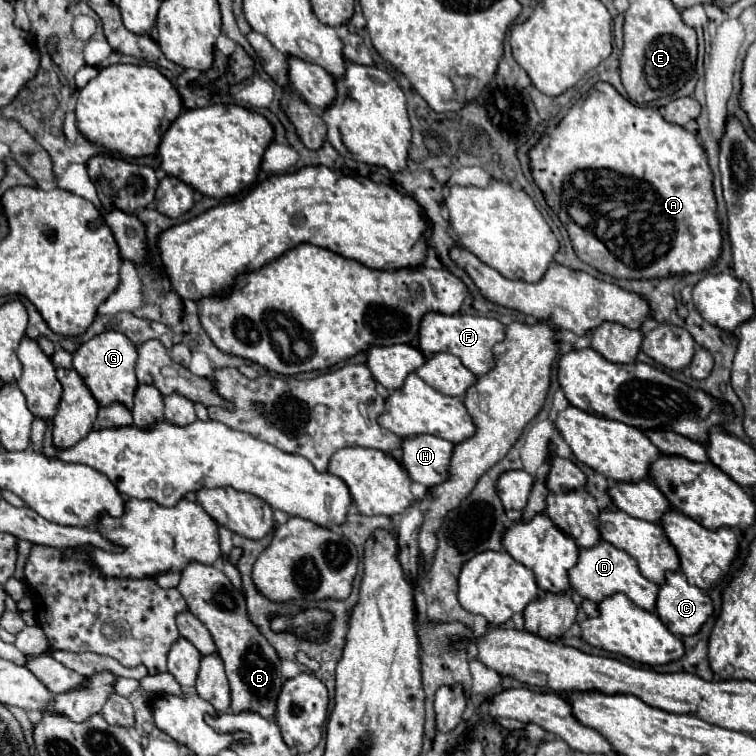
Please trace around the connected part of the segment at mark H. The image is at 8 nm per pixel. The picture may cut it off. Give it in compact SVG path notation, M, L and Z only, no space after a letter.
M412 435L402 439L402 467L410 479L434 487L446 479L452 443L436 435Z

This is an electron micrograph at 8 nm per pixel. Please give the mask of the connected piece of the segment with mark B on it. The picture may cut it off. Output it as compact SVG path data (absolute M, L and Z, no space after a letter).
M190 563L182 571L182 579L176 587L184 597L188 609L200 619L200 623L210 631L218 655L224 661L224 669L230 681L232 693L232 711L256 711L262 717L274 717L276 697L284 683L284 675L280 673L280 657L268 639L258 631L258 627L250 621L246 609L246 597L234 589L230 579L212 565Z

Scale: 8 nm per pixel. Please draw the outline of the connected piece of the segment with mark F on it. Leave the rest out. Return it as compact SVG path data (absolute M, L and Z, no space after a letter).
M426 313L420 321L418 347L424 353L448 351L456 355L474 375L484 375L494 367L492 347L494 343L504 339L504 325L492 317L474 317L474 315L442 315L442 313Z

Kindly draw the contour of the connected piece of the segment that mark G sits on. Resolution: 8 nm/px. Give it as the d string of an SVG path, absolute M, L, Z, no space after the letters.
M104 331L92 337L90 341L82 343L74 351L74 369L82 375L84 383L88 385L88 389L92 391L92 395L100 405L118 401L126 403L126 407L132 407L132 397L138 387L134 365L136 365L136 347L120 331Z

